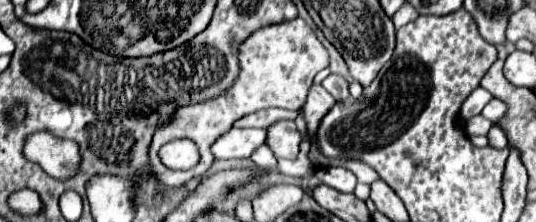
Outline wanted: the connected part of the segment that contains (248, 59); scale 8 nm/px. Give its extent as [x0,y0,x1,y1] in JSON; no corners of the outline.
[139,16,328,188]

